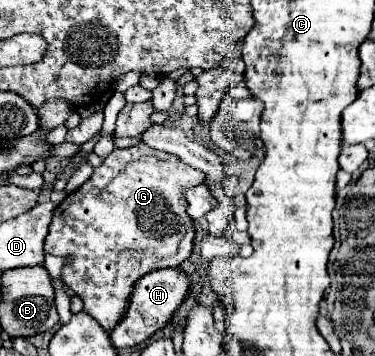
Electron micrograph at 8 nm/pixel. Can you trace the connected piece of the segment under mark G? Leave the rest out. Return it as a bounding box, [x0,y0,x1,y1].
[45,143,205,329]

